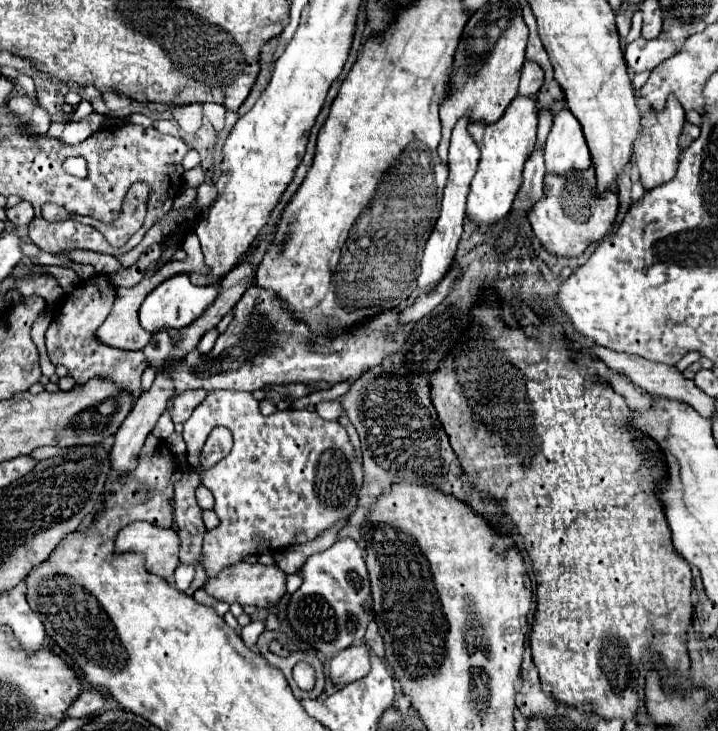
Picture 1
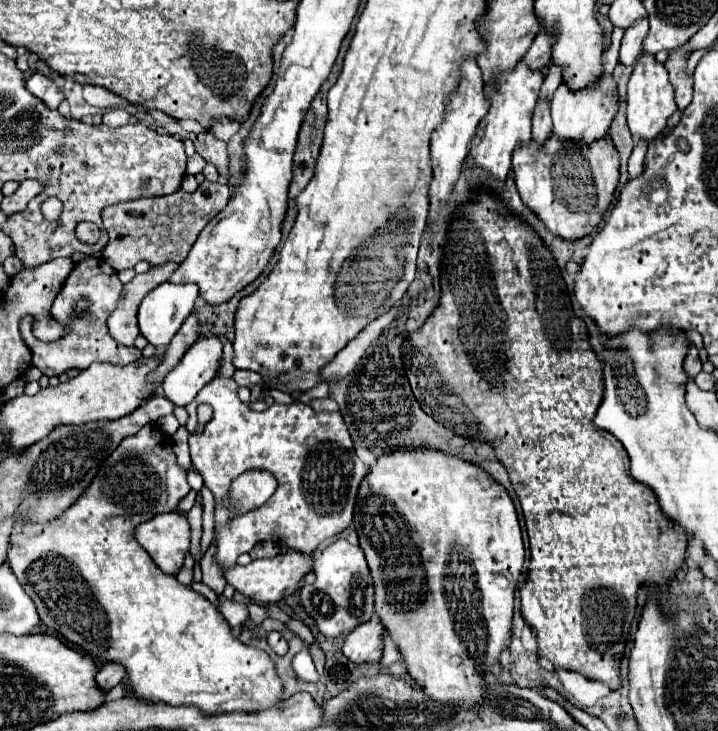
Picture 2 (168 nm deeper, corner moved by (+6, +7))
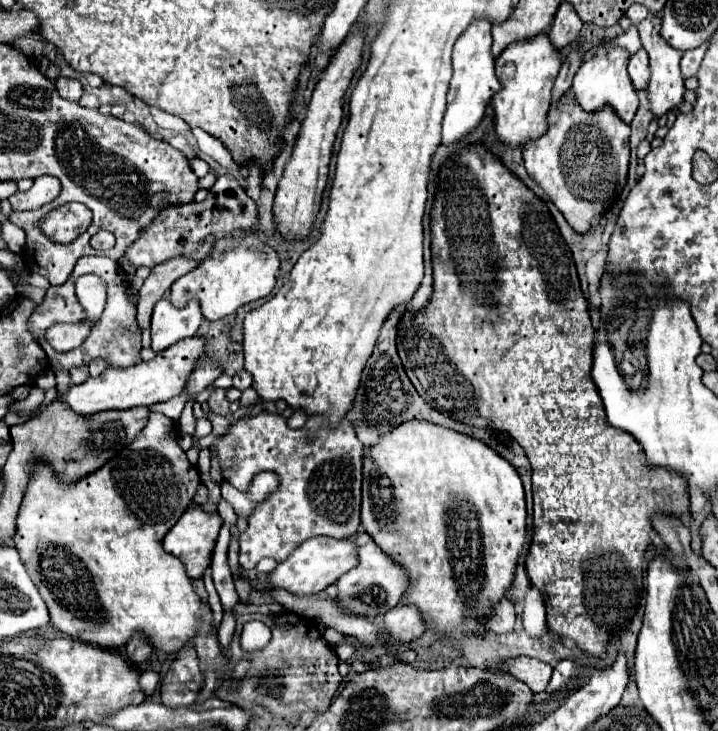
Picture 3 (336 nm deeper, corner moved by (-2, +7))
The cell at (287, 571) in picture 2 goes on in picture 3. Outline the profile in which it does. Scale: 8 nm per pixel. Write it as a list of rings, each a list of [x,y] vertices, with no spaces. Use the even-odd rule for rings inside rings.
[[[329,536],[311,538],[301,546],[297,546],[297,550],[293,550],[293,554],[287,560],[279,562],[277,568],[267,574],[267,588],[273,588],[273,590],[283,588],[295,596],[311,596],[311,594],[323,592],[325,586],[333,584],[335,578],[343,576],[347,570],[351,570],[357,564],[355,550],[357,546],[349,540],[335,540]]]

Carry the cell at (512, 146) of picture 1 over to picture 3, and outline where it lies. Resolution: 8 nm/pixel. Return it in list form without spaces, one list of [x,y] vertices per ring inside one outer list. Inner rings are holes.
[[[539,34],[525,42],[509,44],[495,62],[501,90],[493,96],[493,126],[497,140],[509,148],[525,146],[547,132],[547,112],[551,104],[551,88],[561,68],[559,52],[551,46],[547,34]]]

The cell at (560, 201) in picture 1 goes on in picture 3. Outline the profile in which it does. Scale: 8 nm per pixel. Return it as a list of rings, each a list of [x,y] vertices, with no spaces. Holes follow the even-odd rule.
[[[571,92],[551,106],[547,124],[549,130],[541,138],[525,144],[525,168],[565,216],[567,224],[579,234],[589,232],[599,226],[617,188],[625,186],[629,168],[629,126],[619,120],[611,108],[603,108],[595,114],[583,112]]]

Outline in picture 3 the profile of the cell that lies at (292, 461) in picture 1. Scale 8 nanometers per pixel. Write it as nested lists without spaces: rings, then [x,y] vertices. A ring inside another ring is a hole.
[[[215,388],[207,398],[209,412],[229,420],[227,432],[217,434],[209,446],[219,462],[223,478],[239,490],[245,490],[251,478],[261,470],[275,470],[281,478],[279,490],[253,510],[247,530],[239,536],[239,564],[245,570],[253,570],[265,556],[281,562],[313,536],[351,538],[359,528],[361,470],[365,454],[353,424],[343,418],[335,426],[325,414],[313,414],[303,428],[293,430],[281,414],[259,412],[255,416],[245,414],[233,418],[235,414],[229,406],[227,388]]]

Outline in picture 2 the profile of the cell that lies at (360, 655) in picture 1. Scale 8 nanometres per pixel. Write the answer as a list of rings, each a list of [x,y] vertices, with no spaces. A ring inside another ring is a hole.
[[[375,616],[369,622],[357,626],[353,632],[349,632],[343,654],[351,662],[379,662],[383,656],[383,636],[385,636],[383,622]]]

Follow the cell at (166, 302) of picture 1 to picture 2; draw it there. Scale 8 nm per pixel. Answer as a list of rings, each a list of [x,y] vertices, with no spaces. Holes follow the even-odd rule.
[[[165,282],[165,284],[157,286],[155,290],[151,290],[139,306],[139,330],[147,338],[147,342],[157,346],[159,352],[163,352],[165,350],[163,346],[167,346],[171,342],[171,338],[177,334],[183,320],[193,312],[197,296],[199,296],[199,290],[197,290],[197,286],[191,286],[191,284],[175,286],[175,284]]]

